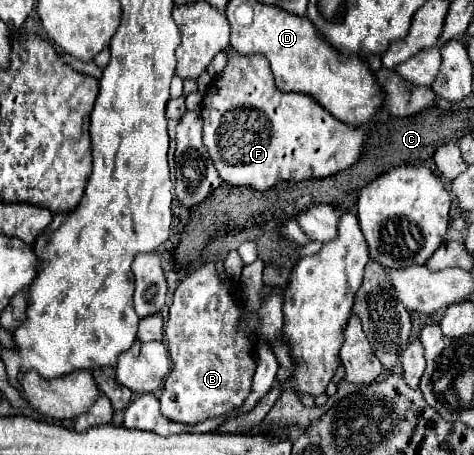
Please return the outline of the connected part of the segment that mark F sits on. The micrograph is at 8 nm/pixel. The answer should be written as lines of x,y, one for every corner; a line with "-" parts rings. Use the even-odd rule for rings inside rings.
231,46
225,48
225,52
227,52
227,64
221,76
211,82
201,108
203,144
207,146
209,156
221,180
233,186
267,190
283,180
301,182
309,178
325,178
329,174
349,168
359,158
367,134
365,126
349,126
339,122
307,94
277,90
265,56
237,54

